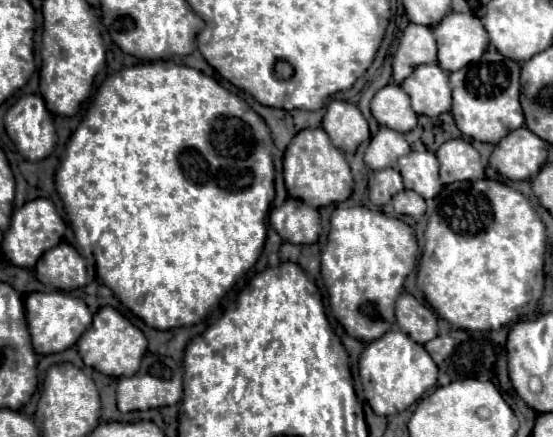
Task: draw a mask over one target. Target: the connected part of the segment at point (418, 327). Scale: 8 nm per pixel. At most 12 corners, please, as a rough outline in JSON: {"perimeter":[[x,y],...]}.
{"perimeter":[[410,293],[396,303],[398,327],[416,343],[438,335],[436,315]]}

